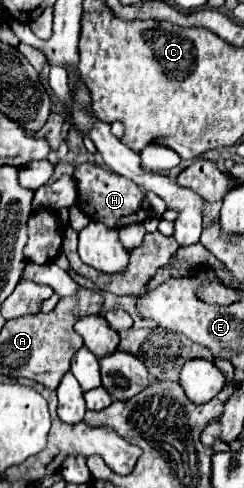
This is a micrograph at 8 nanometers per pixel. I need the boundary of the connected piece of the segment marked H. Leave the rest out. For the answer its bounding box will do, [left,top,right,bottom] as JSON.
[72,164,160,228]

